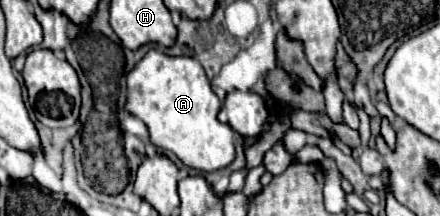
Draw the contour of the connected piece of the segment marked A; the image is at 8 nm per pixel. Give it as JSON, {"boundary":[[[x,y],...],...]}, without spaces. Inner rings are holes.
{"boundary":[[[150,50],[132,72],[126,76],[128,80],[128,102],[126,110],[140,118],[148,130],[150,130],[150,142],[158,148],[174,152],[184,166],[200,172],[216,172],[224,170],[230,166],[236,158],[236,148],[234,148],[234,130],[218,122],[218,112],[220,112],[220,100],[210,88],[210,80],[204,74],[204,68],[188,56],[166,56],[158,50]]]}

